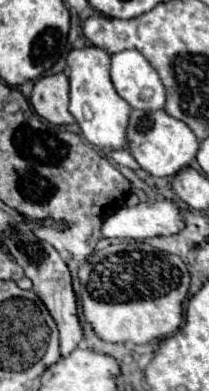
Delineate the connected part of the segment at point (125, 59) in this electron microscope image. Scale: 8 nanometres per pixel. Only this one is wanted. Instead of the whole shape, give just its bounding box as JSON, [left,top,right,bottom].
[111,50,165,110]

